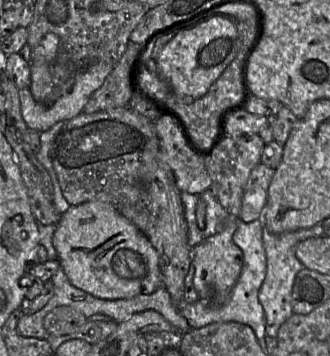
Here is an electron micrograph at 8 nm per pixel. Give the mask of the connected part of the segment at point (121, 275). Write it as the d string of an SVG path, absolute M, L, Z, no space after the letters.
M88 201L70 206L53 234L58 261L70 283L101 299L129 299L163 286L159 255L149 239L111 204Z

